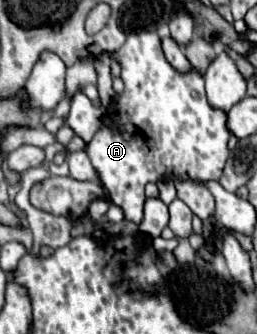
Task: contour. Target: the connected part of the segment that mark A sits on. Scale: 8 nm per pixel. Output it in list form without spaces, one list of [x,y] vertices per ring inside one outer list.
[[[137,30],[129,32],[125,44],[115,52],[115,58],[119,58],[119,64],[123,68],[123,84],[125,92],[115,102],[115,112],[111,114],[111,120],[105,120],[99,132],[87,142],[87,156],[91,158],[99,180],[123,214],[125,220],[139,224],[143,220],[143,202],[145,202],[145,184],[157,182],[161,178],[183,178],[183,180],[219,180],[223,166],[227,162],[229,150],[227,140],[231,138],[227,126],[225,126],[225,112],[215,110],[207,104],[205,96],[205,82],[203,76],[197,72],[179,74],[173,70],[173,66],[165,60],[161,38],[152,30]]]

